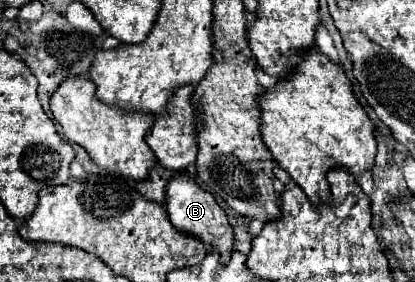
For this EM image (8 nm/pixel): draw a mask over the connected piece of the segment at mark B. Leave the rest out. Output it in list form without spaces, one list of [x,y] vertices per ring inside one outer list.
[[[186,171],[176,173],[168,185],[166,185],[166,211],[172,221],[172,225],[178,231],[190,233],[200,237],[206,245],[212,245],[216,251],[220,251],[222,263],[226,263],[234,251],[234,229],[226,217],[226,213],[220,209],[212,193],[204,191],[192,177],[188,177]]]

